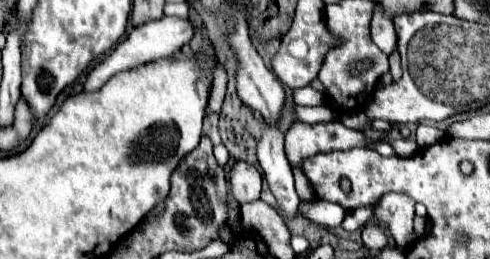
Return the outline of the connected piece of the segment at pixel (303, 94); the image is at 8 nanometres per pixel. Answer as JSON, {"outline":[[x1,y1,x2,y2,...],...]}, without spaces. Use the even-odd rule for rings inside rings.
{"outline":[[310,86,296,88,294,90,294,102,304,104,304,106,318,106,318,104,322,104,322,94]]}

